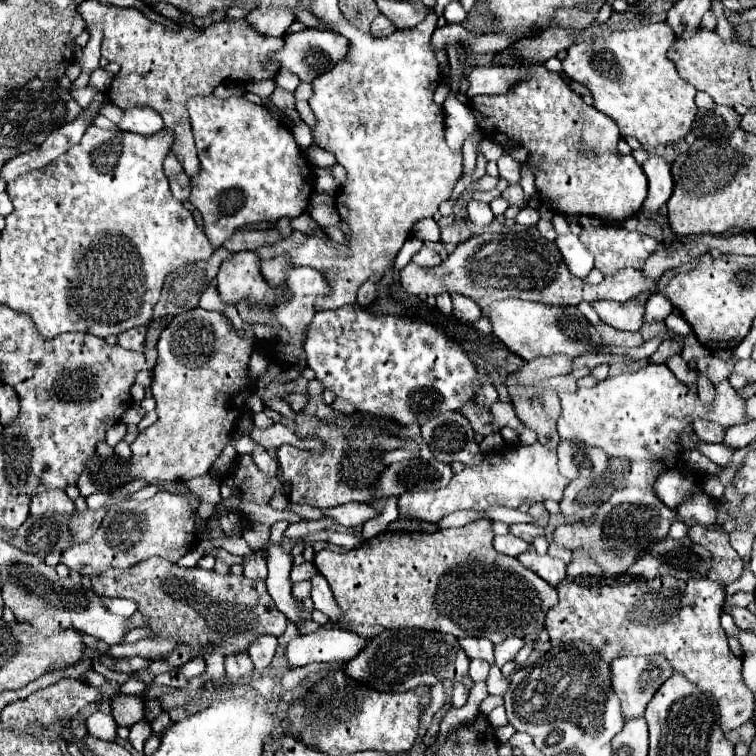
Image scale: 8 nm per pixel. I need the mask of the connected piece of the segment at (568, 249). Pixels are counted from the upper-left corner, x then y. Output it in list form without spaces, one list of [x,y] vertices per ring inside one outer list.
[[[574,234],[558,236],[556,246],[560,248],[564,262],[574,276],[586,278],[590,274],[590,270],[594,268],[594,256],[590,256],[590,250],[578,240],[578,236]]]

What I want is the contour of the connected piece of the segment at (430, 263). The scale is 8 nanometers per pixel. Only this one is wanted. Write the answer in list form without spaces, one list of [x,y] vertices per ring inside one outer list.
[[[422,248],[418,254],[414,254],[414,258],[412,258],[418,266],[424,266],[424,268],[434,268],[434,266],[438,266],[442,260],[440,260],[440,256],[438,256],[438,252],[434,252],[434,250],[430,250],[430,248]]]

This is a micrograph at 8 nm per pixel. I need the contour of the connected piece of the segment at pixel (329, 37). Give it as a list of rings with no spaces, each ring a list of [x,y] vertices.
[[[306,28],[302,32],[284,36],[284,48],[274,54],[274,60],[280,62],[282,68],[294,72],[300,80],[312,82],[322,72],[328,72],[330,68],[334,68],[334,64],[346,56],[346,52],[348,52],[346,48],[348,48],[348,42],[346,42],[344,36],[340,36],[336,32],[330,32],[330,30]]]

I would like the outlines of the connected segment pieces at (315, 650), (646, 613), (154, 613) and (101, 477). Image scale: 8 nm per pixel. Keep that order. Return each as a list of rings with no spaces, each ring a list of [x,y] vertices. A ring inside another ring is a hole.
[[[324,626],[312,634],[300,634],[286,646],[286,668],[302,668],[312,662],[332,662],[332,660],[352,660],[364,646],[366,638],[356,632],[338,630],[334,626]]]
[[[662,576],[662,578],[652,578],[652,580],[632,580],[632,582],[608,582],[608,584],[596,584],[596,586],[580,586],[576,582],[570,582],[570,580],[564,580],[556,586],[558,590],[558,606],[550,608],[550,612],[546,614],[546,630],[550,634],[550,642],[552,644],[564,644],[564,642],[586,642],[590,646],[594,646],[598,650],[598,654],[606,660],[606,662],[612,662],[620,656],[652,656],[652,654],[662,654],[668,658],[670,666],[676,670],[676,672],[682,672],[688,680],[692,680],[702,692],[710,692],[712,698],[718,702],[718,708],[720,708],[720,728],[724,732],[728,730],[734,730],[738,726],[742,726],[744,722],[748,722],[752,716],[754,716],[754,694],[750,692],[750,688],[746,688],[744,680],[742,680],[742,660],[736,658],[730,648],[728,648],[728,636],[726,632],[722,630],[720,626],[720,614],[722,614],[722,602],[726,598],[726,594],[722,594],[722,586],[720,584],[714,584],[714,580],[710,578],[688,578],[688,580],[678,580],[674,576]]]
[[[154,556],[154,558],[148,558],[148,560],[142,560],[142,562],[138,562],[138,564],[130,566],[130,568],[108,568],[106,572],[100,572],[98,576],[92,576],[92,588],[94,588],[94,592],[98,592],[100,596],[114,596],[114,598],[134,600],[134,602],[138,604],[138,610],[150,620],[150,626],[148,626],[148,628],[154,630],[156,636],[178,636],[182,644],[188,644],[188,646],[192,646],[192,648],[196,648],[196,650],[202,650],[204,646],[212,646],[212,648],[216,648],[216,650],[222,652],[222,654],[244,652],[244,650],[248,650],[250,642],[252,642],[256,636],[260,636],[260,634],[274,634],[274,636],[284,634],[286,622],[288,622],[286,616],[282,616],[282,612],[278,612],[274,600],[272,600],[270,594],[266,592],[264,580],[250,580],[250,578],[246,578],[244,574],[238,574],[238,576],[236,576],[236,574],[232,574],[232,572],[228,572],[228,574],[218,574],[218,572],[214,572],[214,570],[204,570],[204,568],[200,568],[200,566],[180,568],[178,564],[172,564],[172,562],[168,562],[168,560],[164,560],[164,558],[156,558],[156,556]]]
[[[94,454],[92,460],[86,460],[86,468],[82,470],[76,486],[86,498],[96,492],[114,492],[118,486],[124,486],[130,480],[134,480],[130,476],[130,460],[118,460],[116,456],[102,460],[98,454]]]

